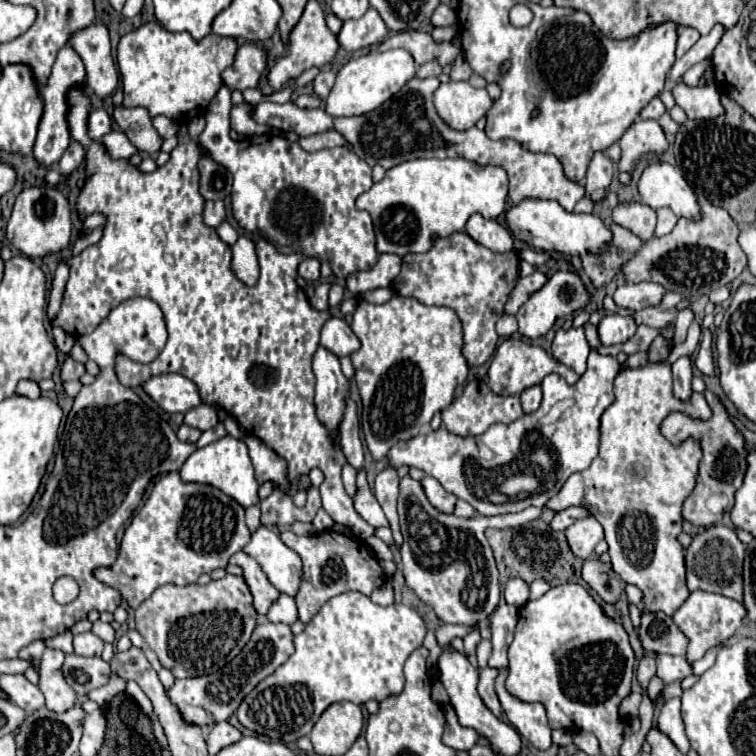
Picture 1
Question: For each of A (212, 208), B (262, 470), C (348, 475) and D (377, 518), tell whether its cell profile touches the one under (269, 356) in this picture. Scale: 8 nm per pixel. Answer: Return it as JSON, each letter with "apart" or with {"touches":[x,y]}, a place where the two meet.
{"A":{"touches":[203,219]},"B":{"touches":[276,453]},"C":{"touches":[342,482]},"D":{"touches":[359,515]}}

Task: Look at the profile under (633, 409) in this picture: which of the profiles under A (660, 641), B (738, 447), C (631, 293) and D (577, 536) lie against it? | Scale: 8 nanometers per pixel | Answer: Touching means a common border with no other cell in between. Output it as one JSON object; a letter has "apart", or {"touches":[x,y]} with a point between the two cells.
{"A":{"touches":[656,613]},"B":{"touches":[688,440]},"C":"apart","D":{"touches":[599,524]}}

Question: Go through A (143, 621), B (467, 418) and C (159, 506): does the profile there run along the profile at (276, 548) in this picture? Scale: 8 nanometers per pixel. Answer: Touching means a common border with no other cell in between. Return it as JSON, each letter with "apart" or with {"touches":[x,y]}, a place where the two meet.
{"A":"apart","B":"apart","C":{"touches":[247,543]}}

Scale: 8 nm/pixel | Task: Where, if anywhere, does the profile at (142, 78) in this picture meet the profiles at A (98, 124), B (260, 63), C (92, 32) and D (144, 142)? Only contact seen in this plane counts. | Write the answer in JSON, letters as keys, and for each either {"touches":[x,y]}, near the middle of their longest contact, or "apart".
{"A":"apart","B":{"touches":[231,64]},"C":{"touches":[116,66]},"D":{"touches":[139,106]}}

